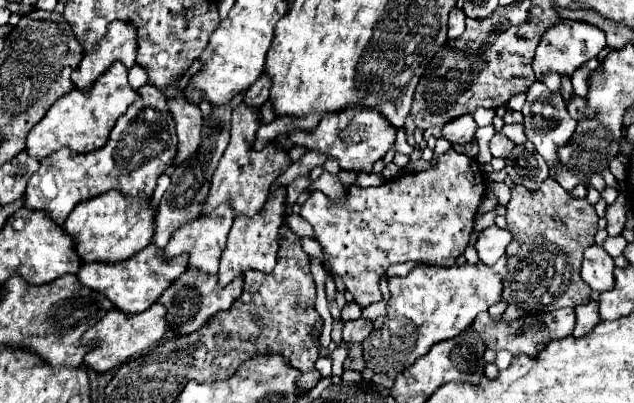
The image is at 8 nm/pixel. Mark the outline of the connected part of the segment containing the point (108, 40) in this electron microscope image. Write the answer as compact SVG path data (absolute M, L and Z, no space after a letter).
M114 20L98 42L98 46L84 54L78 70L72 74L72 82L78 90L90 90L98 76L102 76L114 62L122 62L128 70L136 62L136 30L130 22Z

